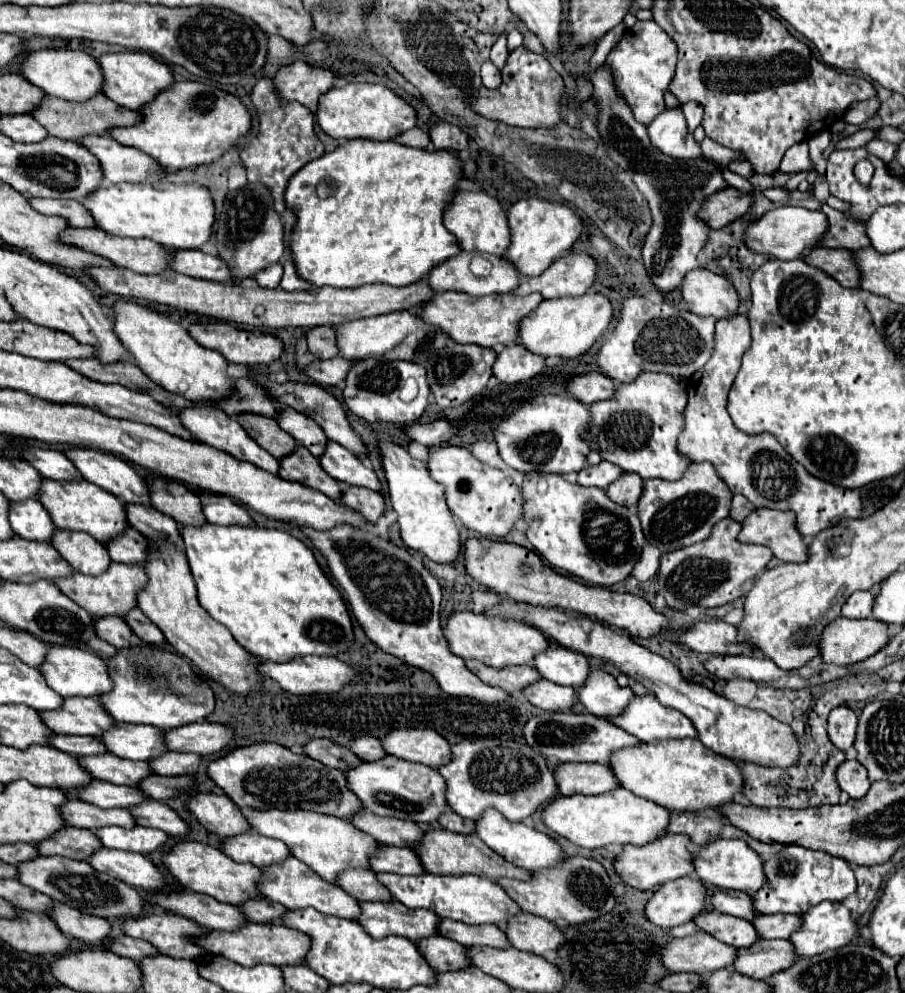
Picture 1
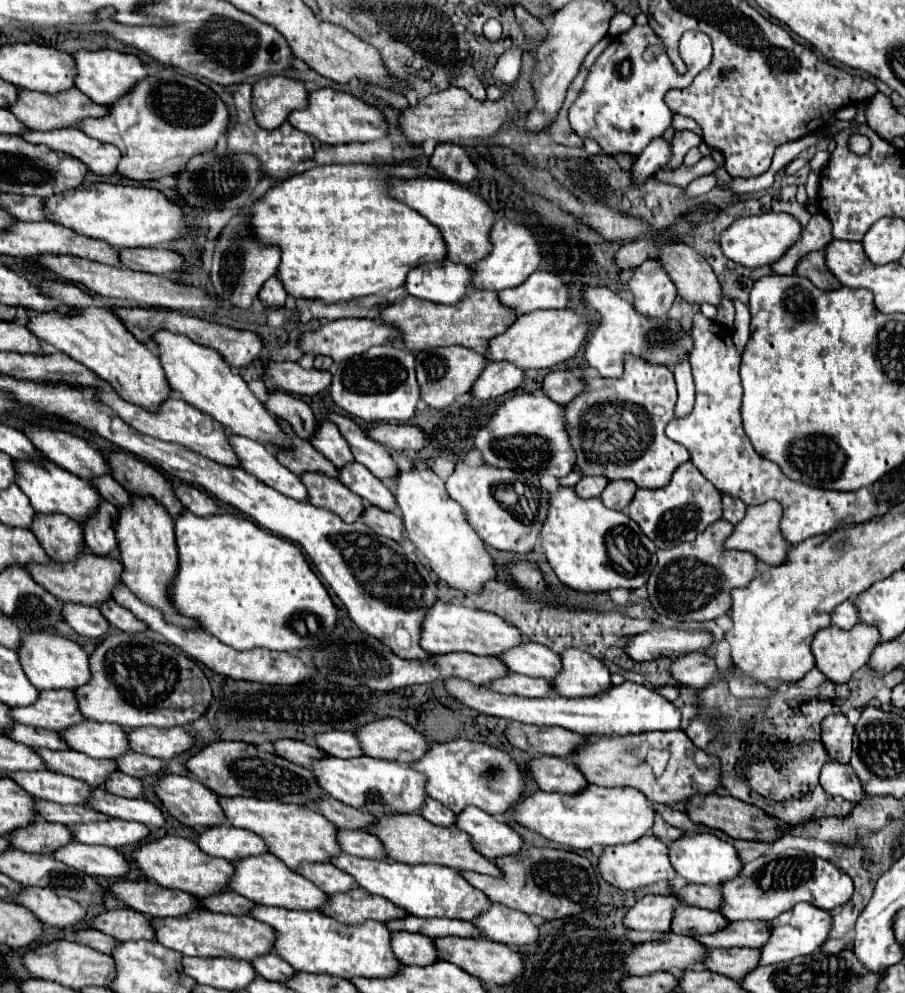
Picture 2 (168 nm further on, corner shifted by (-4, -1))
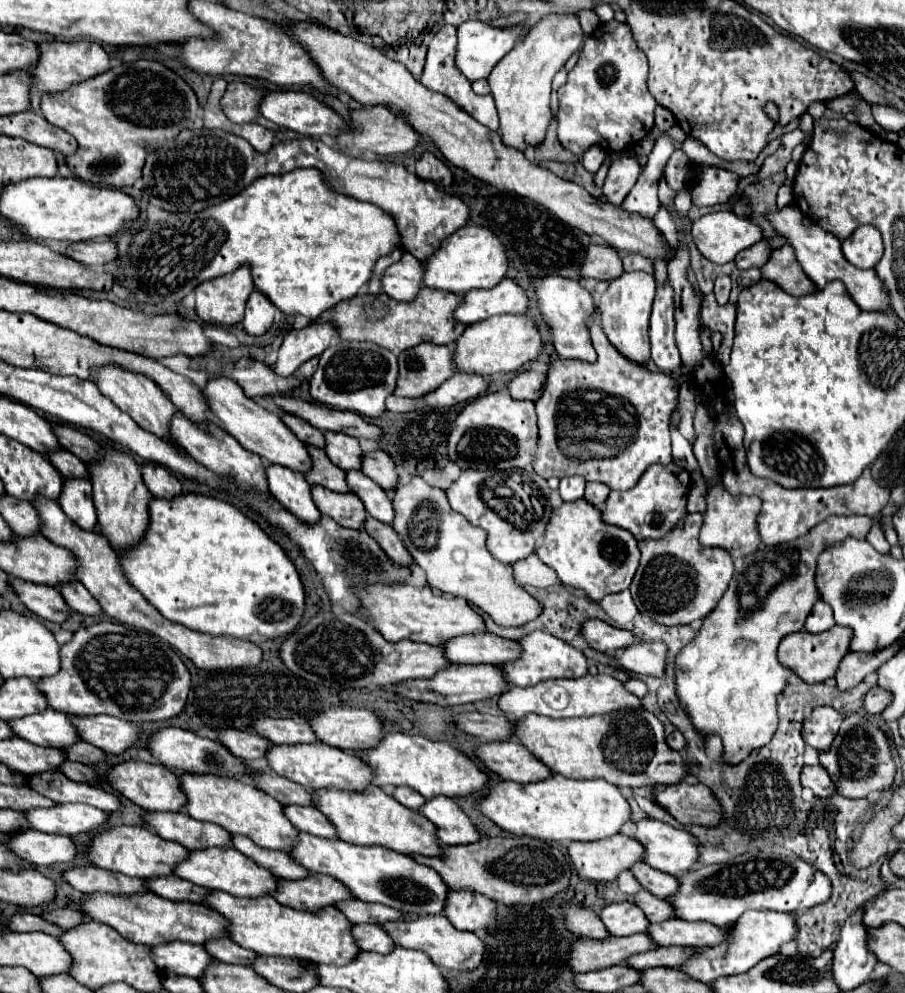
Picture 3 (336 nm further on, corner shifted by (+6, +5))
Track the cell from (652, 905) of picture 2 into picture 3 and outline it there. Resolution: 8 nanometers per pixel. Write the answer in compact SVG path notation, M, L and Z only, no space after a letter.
M629 900L603 908L599 916L611 936L631 936L637 932L645 932L649 926L649 920L641 912L641 908L637 908Z

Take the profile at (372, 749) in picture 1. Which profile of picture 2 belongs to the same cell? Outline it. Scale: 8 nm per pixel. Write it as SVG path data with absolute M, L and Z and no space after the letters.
M325 732L319 734L315 746L325 750L337 758L355 758L363 756L363 748L359 748L359 740L355 740L353 732Z

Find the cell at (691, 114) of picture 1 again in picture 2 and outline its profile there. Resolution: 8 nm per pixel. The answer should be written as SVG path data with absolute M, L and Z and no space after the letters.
M679 130L679 132L675 132L671 144L673 144L673 156L671 156L667 168L677 168L679 164L683 164L685 154L693 146L699 146L701 144L701 138L695 132L691 132L691 130Z

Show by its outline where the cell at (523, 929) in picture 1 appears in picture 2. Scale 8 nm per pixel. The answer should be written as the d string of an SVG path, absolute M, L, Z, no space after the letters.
M493 904L493 908L477 916L475 926L485 934L485 938L507 946L527 946L539 940L539 928L527 914L501 904Z

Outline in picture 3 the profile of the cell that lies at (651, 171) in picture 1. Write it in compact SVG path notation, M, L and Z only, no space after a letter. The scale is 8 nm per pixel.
M625 272L615 278L607 292L597 298L597 308L601 314L601 328L605 330L609 342L617 352L639 366L647 366L651 360L649 352L649 314L655 298L655 280L647 272Z

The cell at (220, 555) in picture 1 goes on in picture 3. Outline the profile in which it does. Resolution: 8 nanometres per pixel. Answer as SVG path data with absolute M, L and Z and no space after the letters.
M179 494L171 500L149 502L149 526L143 540L117 552L125 580L137 588L165 618L191 630L213 636L281 638L289 636L305 612L305 596L299 574L283 548L273 542L251 518L229 502L205 494Z

